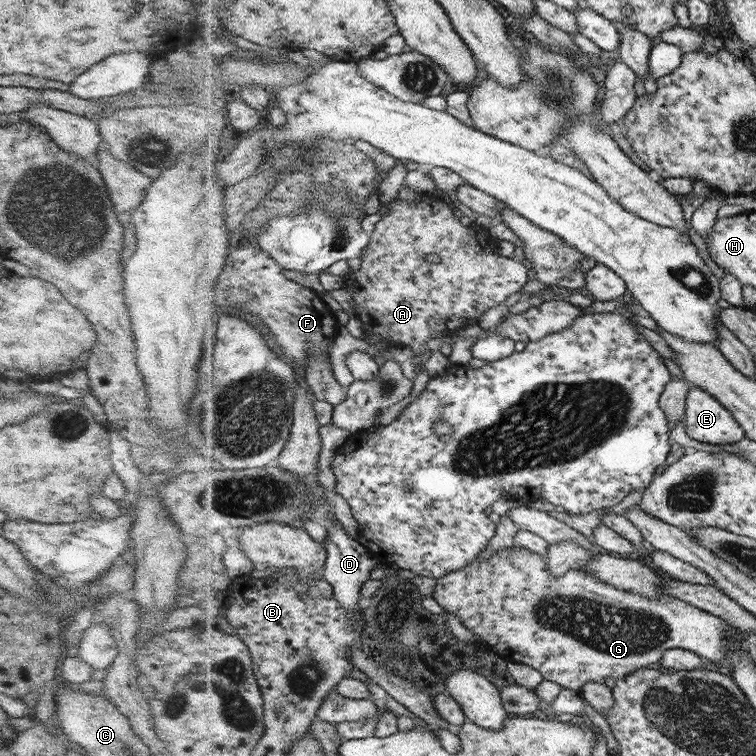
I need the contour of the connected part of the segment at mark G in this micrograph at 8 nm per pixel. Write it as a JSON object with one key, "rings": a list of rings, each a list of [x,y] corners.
{"rings":[[[516,545],[512,548],[499,550],[488,559],[476,557],[464,568],[452,571],[446,576],[443,576],[438,580],[434,596],[435,600],[444,607],[446,613],[447,610],[449,610],[450,614],[456,615],[458,620],[460,620],[468,630],[473,634],[478,634],[478,636],[482,638],[485,646],[495,651],[497,654],[500,654],[507,662],[519,662],[534,667],[542,674],[544,680],[551,680],[552,682],[556,682],[556,684],[560,684],[562,688],[570,690],[580,691],[582,686],[586,685],[588,681],[604,683],[606,678],[618,680],[626,677],[627,674],[634,673],[638,669],[656,666],[668,649],[689,650],[722,667],[726,667],[729,664],[727,652],[731,647],[729,638],[733,632],[727,628],[726,620],[723,620],[718,615],[712,615],[708,611],[700,610],[699,607],[691,606],[690,603],[683,602],[683,600],[678,598],[668,598],[668,595],[666,595],[666,598],[662,598],[662,595],[658,595],[658,598],[650,598],[650,595],[641,595],[634,591],[622,590],[610,583],[597,579],[588,571],[581,571],[580,569],[569,570],[562,576],[555,577],[549,571],[546,556],[529,551],[528,549],[517,547]]]}

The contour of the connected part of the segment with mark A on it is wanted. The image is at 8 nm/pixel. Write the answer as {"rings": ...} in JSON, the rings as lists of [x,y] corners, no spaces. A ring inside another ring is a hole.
{"rings":[[[435,192],[419,195],[418,199],[412,203],[406,203],[406,201],[396,199],[392,204],[392,211],[390,211],[386,217],[382,218],[377,223],[376,227],[376,230],[372,234],[372,242],[365,249],[362,257],[362,268],[356,272],[355,276],[345,280],[344,288],[350,290],[357,303],[357,309],[352,315],[363,322],[366,333],[377,334],[386,340],[389,340],[390,344],[410,348],[416,355],[424,354],[424,352],[428,350],[426,347],[428,340],[434,340],[434,338],[439,338],[439,336],[443,336],[444,338],[446,335],[458,332],[462,327],[469,328],[478,324],[479,318],[484,316],[484,313],[487,310],[503,303],[504,300],[510,298],[512,294],[520,292],[532,275],[532,270],[525,262],[519,262],[513,257],[499,254],[499,251],[497,250],[498,239],[490,235],[488,230],[475,224],[468,228],[462,226],[458,217],[452,214],[452,208],[450,208],[450,205],[448,205],[447,202],[444,202],[442,197]],[[428,254],[437,254],[441,258],[440,263],[432,264],[432,262],[429,262],[426,259]]]}

